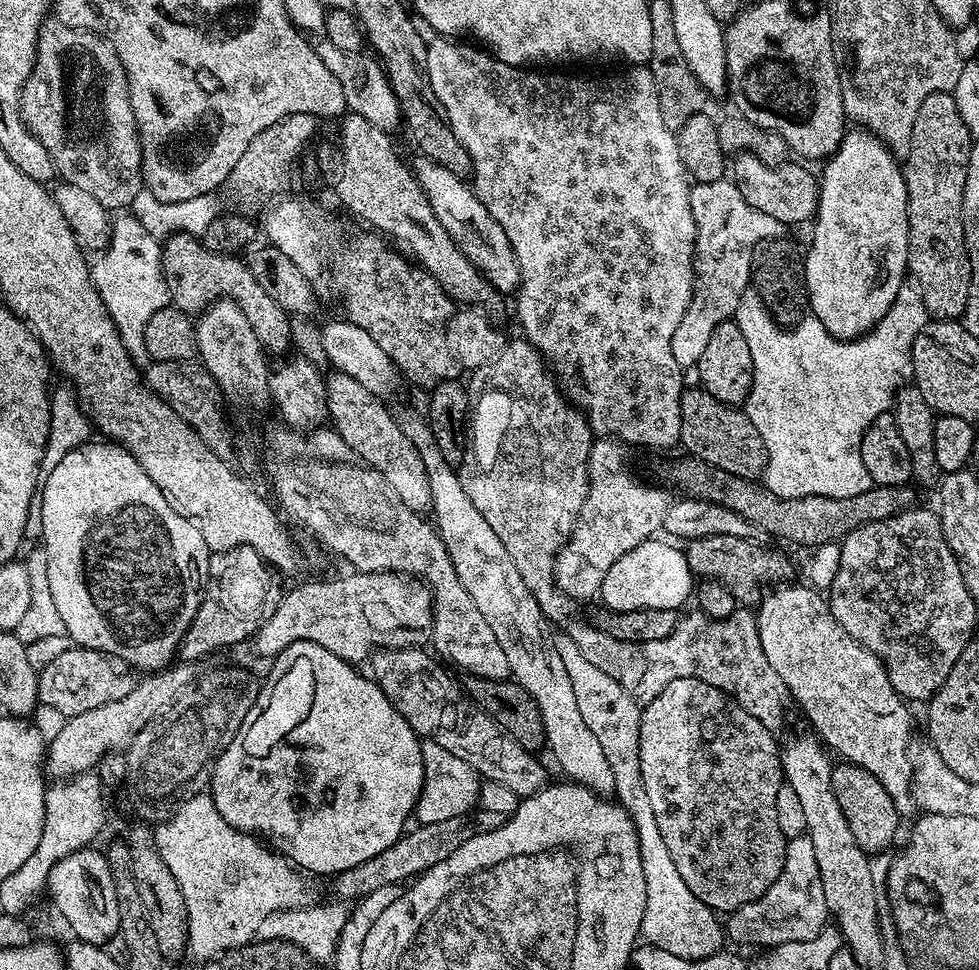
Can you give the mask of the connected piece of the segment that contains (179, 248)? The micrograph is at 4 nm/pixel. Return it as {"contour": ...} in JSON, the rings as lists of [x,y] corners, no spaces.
{"contour":[[[177,232],[163,241],[162,259],[168,295],[175,307],[189,314],[200,314],[217,300],[233,300],[250,320],[256,343],[265,353],[289,351],[292,343],[289,313],[275,301],[264,284],[254,278],[243,259],[212,252],[195,235],[185,232]]]}

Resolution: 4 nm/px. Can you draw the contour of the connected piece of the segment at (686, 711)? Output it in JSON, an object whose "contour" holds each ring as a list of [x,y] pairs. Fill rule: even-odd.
{"contour":[[[674,678],[670,686],[658,694],[658,698],[649,700],[643,705],[640,714],[640,737],[638,738],[638,754],[642,762],[642,782],[646,782],[646,795],[650,798],[650,810],[658,822],[658,830],[662,830],[662,839],[666,842],[666,850],[670,850],[670,858],[674,858],[674,866],[678,866],[678,874],[682,874],[682,882],[690,886],[690,894],[698,898],[705,906],[720,914],[731,914],[743,904],[749,904],[758,899],[782,874],[784,859],[788,853],[788,840],[778,826],[778,790],[785,783],[784,769],[780,767],[781,745],[776,744],[774,732],[762,722],[754,718],[730,695],[708,685],[698,678]]]}

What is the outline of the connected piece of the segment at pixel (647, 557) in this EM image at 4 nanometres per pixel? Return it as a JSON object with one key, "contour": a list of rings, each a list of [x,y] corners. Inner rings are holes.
{"contour":[[[649,538],[634,546],[610,570],[598,593],[603,607],[609,608],[611,612],[629,612],[630,610],[642,610],[643,608],[674,608],[679,609],[680,603],[690,597],[694,592],[694,577],[688,560],[683,551],[675,543],[667,539],[656,540]]]}

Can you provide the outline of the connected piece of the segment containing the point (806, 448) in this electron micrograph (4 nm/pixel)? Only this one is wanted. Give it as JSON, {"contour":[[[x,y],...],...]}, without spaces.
{"contour":[[[901,288],[898,298],[894,298],[894,306],[886,310],[884,317],[869,332],[854,340],[836,339],[821,321],[804,324],[800,332],[784,336],[784,332],[776,332],[776,328],[764,320],[764,312],[760,312],[756,296],[745,292],[738,302],[734,319],[742,330],[742,338],[746,338],[746,346],[750,346],[752,389],[746,401],[746,411],[768,455],[768,463],[762,473],[764,487],[782,498],[799,500],[807,496],[850,498],[873,487],[870,474],[862,462],[860,443],[870,422],[889,411],[898,393],[913,379],[912,347],[919,332],[930,320],[919,288]]]}

